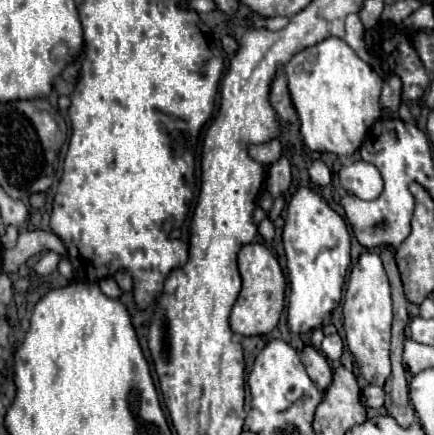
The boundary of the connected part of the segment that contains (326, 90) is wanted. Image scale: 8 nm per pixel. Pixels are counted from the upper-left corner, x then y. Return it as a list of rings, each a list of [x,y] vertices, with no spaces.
[[[326,38],[284,64],[292,104],[300,118],[300,134],[304,146],[312,152],[330,152],[336,156],[352,156],[366,132],[380,118],[378,98],[382,92],[382,76],[370,68],[340,38]]]

